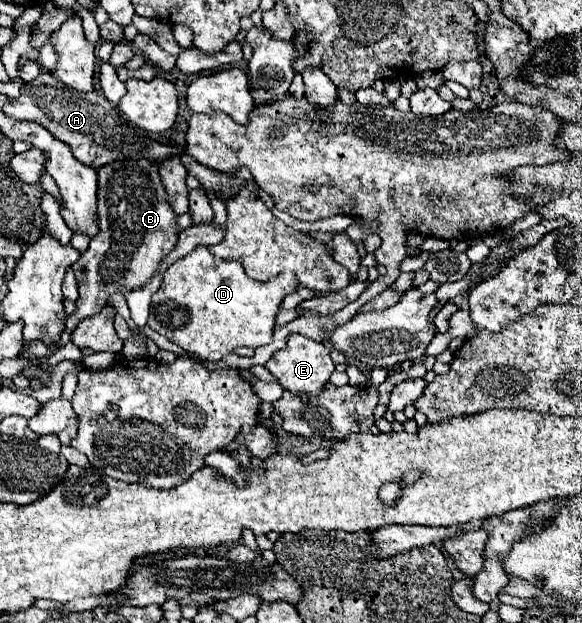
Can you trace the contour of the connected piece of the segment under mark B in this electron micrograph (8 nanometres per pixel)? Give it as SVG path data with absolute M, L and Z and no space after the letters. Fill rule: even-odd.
M119 160L119 162L107 164L107 166L97 170L97 176L99 176L97 216L99 216L99 228L101 230L97 236L91 238L89 250L73 264L73 270L75 270L75 276L79 282L79 300L77 300L77 312L67 318L67 330L73 330L83 318L101 312L103 306L109 302L111 294L119 292L125 296L127 292L137 290L145 282L149 282L153 278L159 262L177 244L179 230L177 230L175 212L167 204L167 194L163 190L163 184L161 184L157 170L159 168L147 160L137 160L137 162L131 162L131 160L121 162Z

